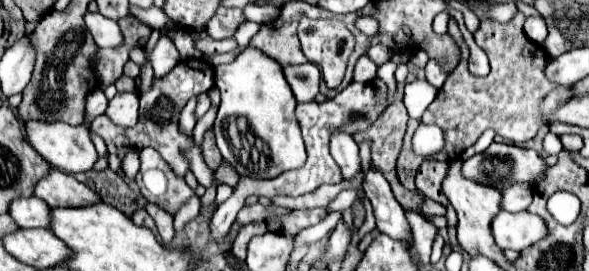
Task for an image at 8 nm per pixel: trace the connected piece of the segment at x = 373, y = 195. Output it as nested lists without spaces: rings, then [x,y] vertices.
[[[371,166],[371,168],[367,170],[367,174],[365,174],[363,190],[365,190],[365,196],[369,198],[369,202],[371,202],[371,206],[373,206],[373,214],[375,214],[375,220],[377,220],[377,230],[383,232],[383,234],[387,234],[387,236],[391,236],[391,238],[395,238],[395,240],[405,242],[405,244],[409,246],[409,250],[413,252],[413,248],[411,248],[411,238],[413,238],[413,236],[411,236],[409,222],[407,222],[407,218],[405,218],[405,210],[403,210],[401,204],[395,200],[389,182],[387,182],[387,180],[383,178],[383,174],[379,174],[373,166]]]

